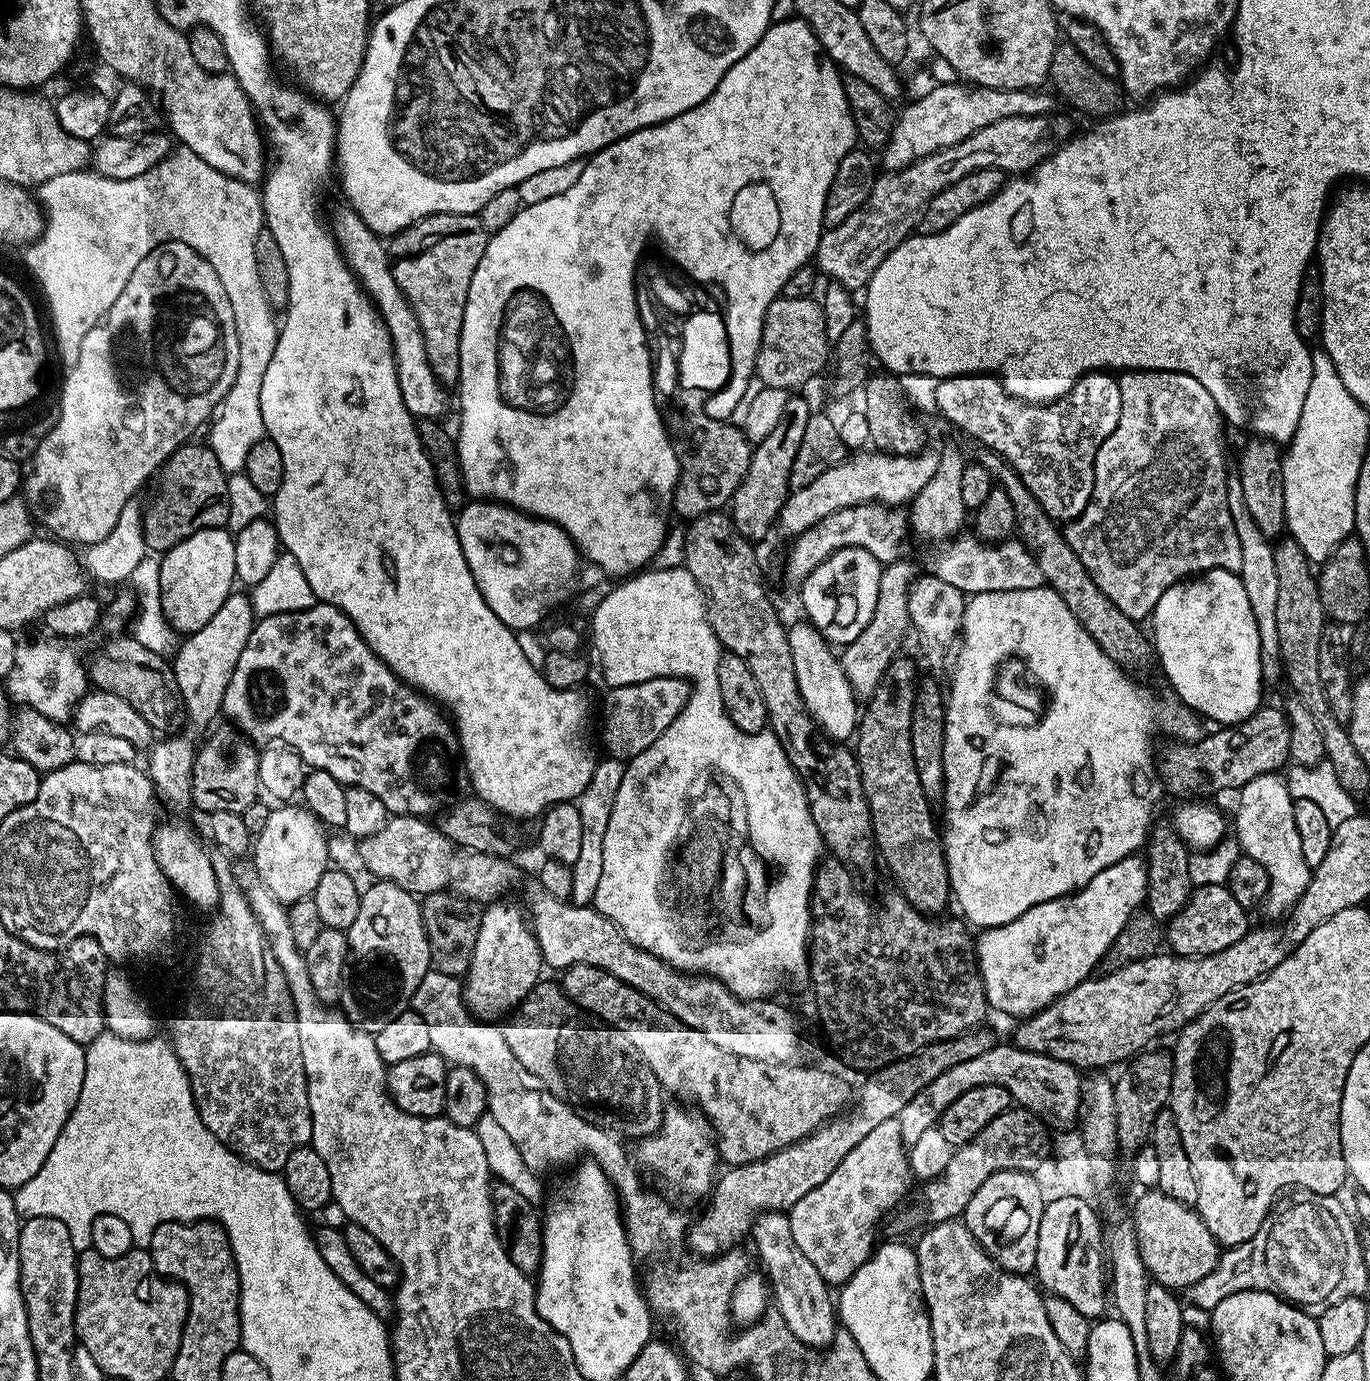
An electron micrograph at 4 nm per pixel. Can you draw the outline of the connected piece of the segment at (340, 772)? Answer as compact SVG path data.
M318 602L313 608L301 612L274 614L257 619L246 642L246 650L242 650L242 658L238 658L238 666L234 666L230 686L226 686L222 712L235 727L257 745L265 746L277 742L288 745L301 756L309 769L321 768L326 770L326 774L334 774L334 778L338 778L338 782L342 785L370 790L370 794L374 794L378 802L382 802L382 806L386 806L386 810L392 816L431 817L431 812L439 813L453 803L461 795L460 788L469 787L463 767L458 766L458 761L461 759L460 739L457 738L456 729L449 717L439 707L434 706L433 701L427 696L399 680L390 670L390 666L386 666L386 662L382 662L378 654L370 650L370 646L364 641L354 622L350 622L348 615L332 604Z

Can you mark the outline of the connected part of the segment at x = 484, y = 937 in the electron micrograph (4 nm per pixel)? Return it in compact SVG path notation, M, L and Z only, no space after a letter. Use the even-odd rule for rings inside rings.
M507 900L491 901L480 916L477 945L474 946L474 957L464 980L465 1004L474 1017L485 1022L499 1021L519 1007L522 1000L533 991L540 982L541 970L544 970L541 948L532 932L531 925L525 916L523 907Z

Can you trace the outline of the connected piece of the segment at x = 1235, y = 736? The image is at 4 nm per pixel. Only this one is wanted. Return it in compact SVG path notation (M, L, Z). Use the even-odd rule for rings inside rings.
M1262 706L1257 710L1253 716L1246 718L1238 726L1220 726L1215 729L1217 732L1213 736L1205 735L1203 738L1194 740L1191 742L1176 742L1173 743L1173 748L1168 748L1164 753L1159 753L1156 756L1156 774L1160 777L1160 782L1165 793L1168 792L1172 796L1184 796L1180 798L1204 798L1207 792L1232 792L1242 789L1246 786L1246 782L1254 782L1254 778L1258 778L1262 774L1270 774L1271 772L1279 773L1280 767L1283 764L1289 763L1288 755L1290 754L1290 722L1288 721L1287 711L1283 707L1280 708L1268 708L1268 706Z

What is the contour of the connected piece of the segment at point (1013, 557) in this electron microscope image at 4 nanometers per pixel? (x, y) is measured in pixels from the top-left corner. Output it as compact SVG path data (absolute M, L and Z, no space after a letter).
M1012 538L995 546L984 546L981 552L967 552L960 544L949 543L944 553L936 560L934 574L942 582L950 582L959 592L1005 592L1006 590L1026 590L1037 587L1038 573L1032 553L1019 539Z

